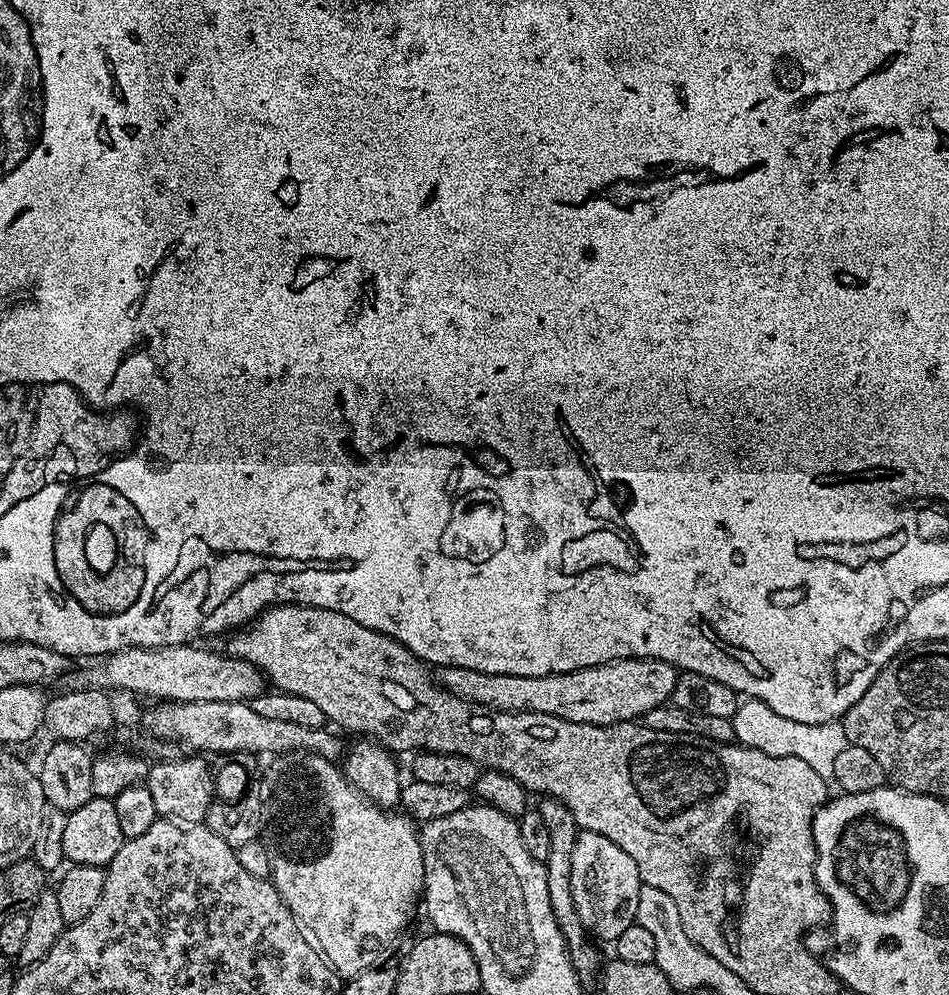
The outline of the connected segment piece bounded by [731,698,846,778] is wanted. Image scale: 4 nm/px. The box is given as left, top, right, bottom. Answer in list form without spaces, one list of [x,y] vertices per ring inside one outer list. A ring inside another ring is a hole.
[[[745,699],[740,709],[732,715],[731,722],[736,740],[745,744],[747,748],[762,750],[762,754],[771,756],[802,758],[802,762],[810,762],[810,767],[826,778],[831,778],[834,774],[834,758],[838,758],[838,754],[842,754],[846,746],[844,730],[839,723],[790,722],[790,718],[774,714],[774,710],[770,710],[770,706],[766,706],[761,700]]]

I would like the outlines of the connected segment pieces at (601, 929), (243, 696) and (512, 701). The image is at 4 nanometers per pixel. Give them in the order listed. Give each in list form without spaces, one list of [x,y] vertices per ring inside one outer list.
[[[581,830],[574,842],[574,854],[570,862],[570,890],[574,898],[574,910],[585,932],[597,941],[614,942],[618,934],[626,930],[626,926],[637,923],[641,883],[634,858],[630,858],[622,846],[614,846],[614,842],[610,842],[610,838],[602,838],[602,834]]]
[[[179,644],[178,646],[162,646],[161,648],[127,648],[121,652],[111,652],[108,656],[99,657],[88,668],[88,672],[92,677],[86,680],[87,687],[102,688],[105,690],[113,690],[112,688],[121,688],[124,692],[138,692],[142,696],[156,696],[162,702],[175,702],[177,704],[185,704],[186,702],[250,702],[256,696],[262,695],[266,691],[266,677],[264,673],[260,672],[254,665],[245,660],[235,660],[232,656],[221,654],[219,656],[216,652],[211,652],[208,648],[200,648],[204,646],[197,646],[196,644]]]
[[[637,656],[562,674],[551,672],[545,676],[486,674],[462,666],[443,666],[439,672],[440,685],[463,700],[499,712],[550,714],[554,718],[566,718],[566,722],[582,722],[594,726],[636,722],[650,710],[669,703],[678,675],[673,664]]]

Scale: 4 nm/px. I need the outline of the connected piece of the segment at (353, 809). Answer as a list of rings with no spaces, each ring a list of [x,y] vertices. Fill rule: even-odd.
[[[304,752],[303,754],[296,754],[291,757],[292,760],[288,764],[288,773],[285,774],[284,777],[281,778],[280,781],[275,781],[274,784],[274,795],[270,801],[270,820],[276,823],[276,828],[280,832],[296,832],[292,836],[292,840],[288,840],[284,845],[276,844],[271,845],[270,852],[271,855],[268,857],[268,866],[270,869],[270,879],[272,885],[278,890],[278,894],[281,898],[284,899],[284,904],[289,908],[289,910],[294,913],[297,920],[300,921],[301,925],[306,929],[307,935],[311,937],[314,941],[317,948],[320,949],[325,960],[328,961],[329,964],[332,965],[334,971],[336,971],[337,976],[341,978],[351,978],[356,975],[362,974],[363,971],[366,971],[368,968],[374,968],[376,965],[379,965],[381,961],[385,959],[389,955],[387,953],[391,950],[392,947],[396,944],[396,939],[399,938],[400,935],[404,932],[404,927],[407,926],[408,923],[412,920],[412,911],[415,908],[418,908],[418,894],[423,893],[424,890],[424,859],[422,858],[422,846],[420,845],[420,833],[418,831],[417,821],[413,820],[411,816],[407,814],[401,814],[396,810],[389,810],[386,808],[380,808],[377,804],[372,803],[372,801],[366,799],[365,796],[362,795],[361,792],[357,792],[355,788],[349,784],[348,779],[344,777],[343,771],[333,761],[327,760],[326,758],[322,758],[317,752]]]

